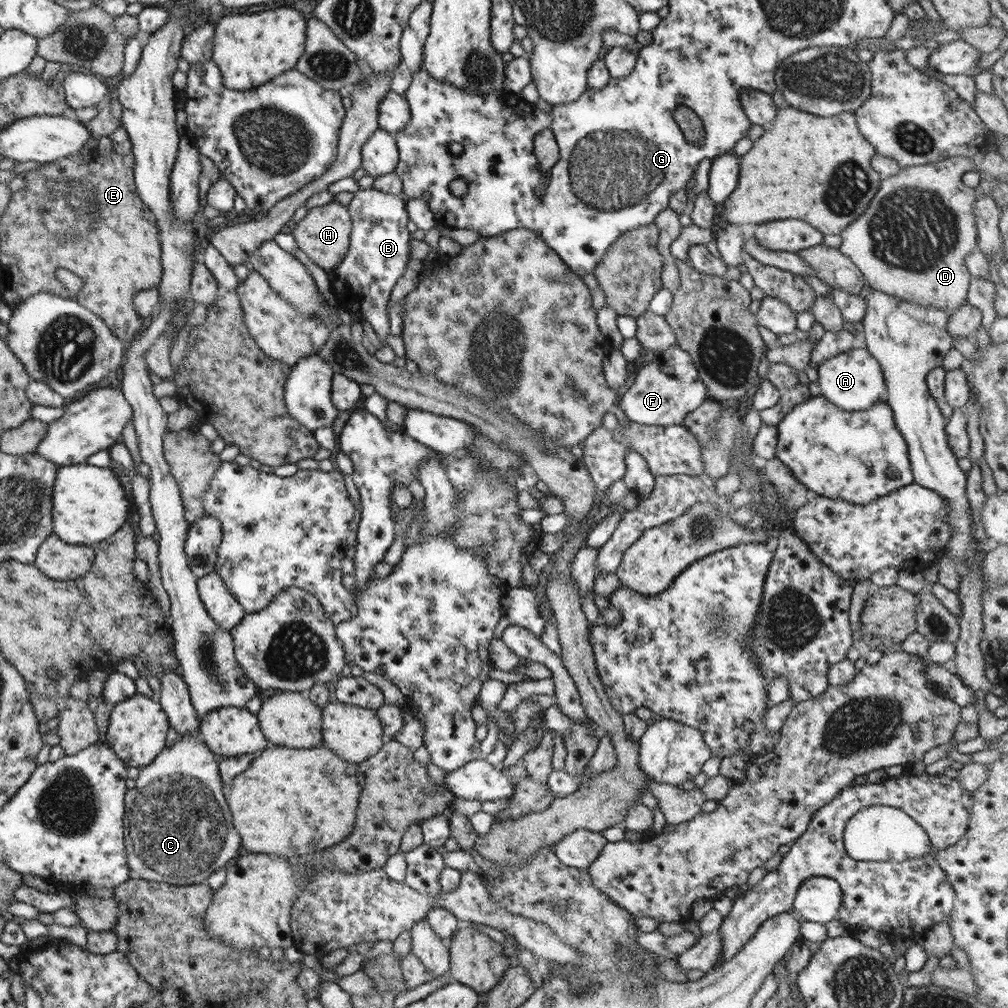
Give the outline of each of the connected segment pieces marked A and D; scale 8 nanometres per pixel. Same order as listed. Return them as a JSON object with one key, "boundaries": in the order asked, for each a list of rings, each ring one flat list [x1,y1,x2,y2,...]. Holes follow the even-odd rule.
{"boundaries":[[[865,348,849,349,825,359,816,368,821,397,845,411,859,412,885,401,886,389,879,363]],[[951,157,933,164,901,168,897,174,889,176,887,180,881,180,881,186,873,196,873,200,869,202,867,210,856,218,855,222,850,222,841,230,839,234,841,244,837,249,851,260,856,269,859,269,866,285,871,289,919,306,933,306,950,312,951,308,959,306,966,299,969,286,970,274,964,261,976,248,973,204,980,196,991,196,994,186,999,183,999,178,993,178,979,170,975,163,971,162,971,157],[971,170,979,174,979,182,973,188,964,186,961,181,963,173]]]}

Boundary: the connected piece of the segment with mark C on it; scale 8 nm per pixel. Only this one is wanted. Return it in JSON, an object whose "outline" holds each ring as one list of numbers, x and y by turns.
{"outline":[[195,729,195,733,191,733,191,735,185,735,185,737,183,737,183,735,179,735,175,740,175,743,171,744,169,747,163,747,151,763,144,767,140,767,141,771,139,771,139,775,134,778,135,785,133,786,133,789,125,792,125,813,123,813,123,819,121,819,124,834,123,842,125,842,127,854,126,866,129,871,136,871,141,879,145,881,178,886,195,885,198,883,205,883,205,880,212,874,212,872,224,868,225,864,227,864,227,862,229,862,229,860,237,854,237,850,239,850,239,846,241,846,241,840,239,836,237,836,238,832,235,832,235,828,233,828,231,814,229,814,228,804,226,803,226,791,222,788,222,776,219,774,219,759,220,758,217,758,216,755,207,749,207,745,203,743,200,732,198,729]]}

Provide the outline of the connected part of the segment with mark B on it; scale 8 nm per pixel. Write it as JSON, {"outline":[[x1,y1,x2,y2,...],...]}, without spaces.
{"outline":[[369,188,359,189,352,196,346,206,351,220,349,246,341,262,327,271,329,286,337,302,336,309,343,308,355,315,358,321,365,320,379,340,386,340,389,323,385,308,389,292,397,278,403,274,409,262,409,253,414,251,410,250,410,233,405,227,409,218,405,202,397,195]]}

